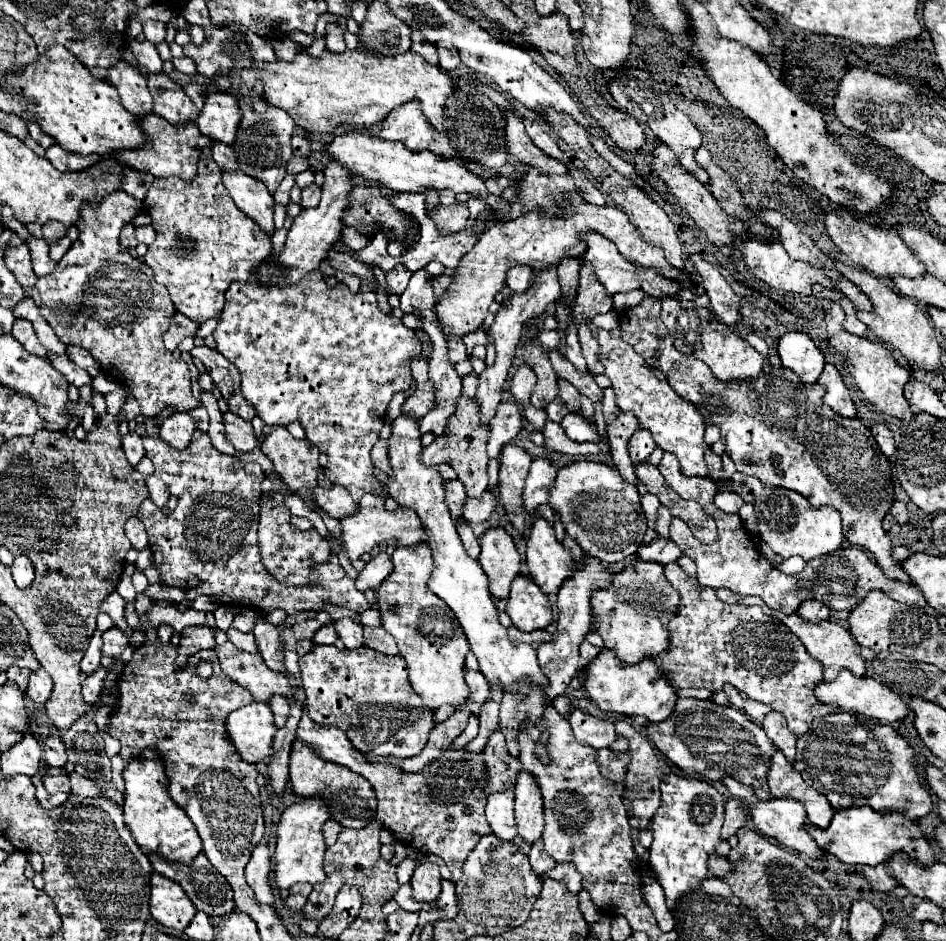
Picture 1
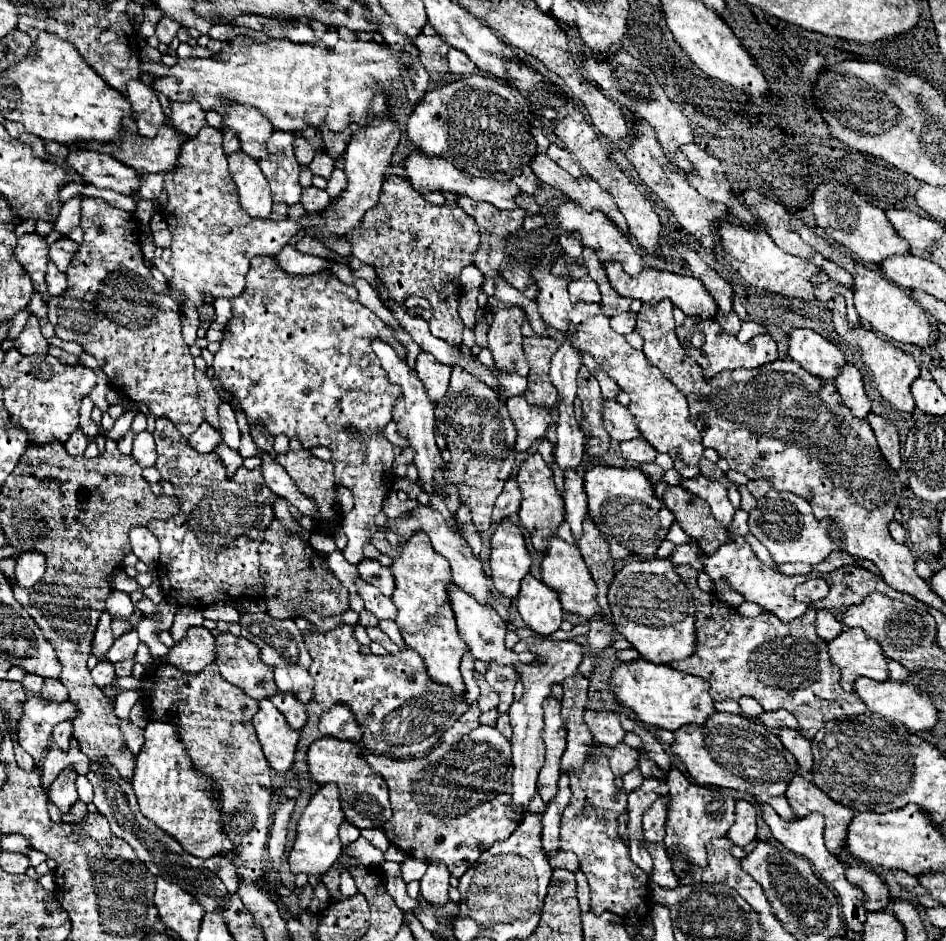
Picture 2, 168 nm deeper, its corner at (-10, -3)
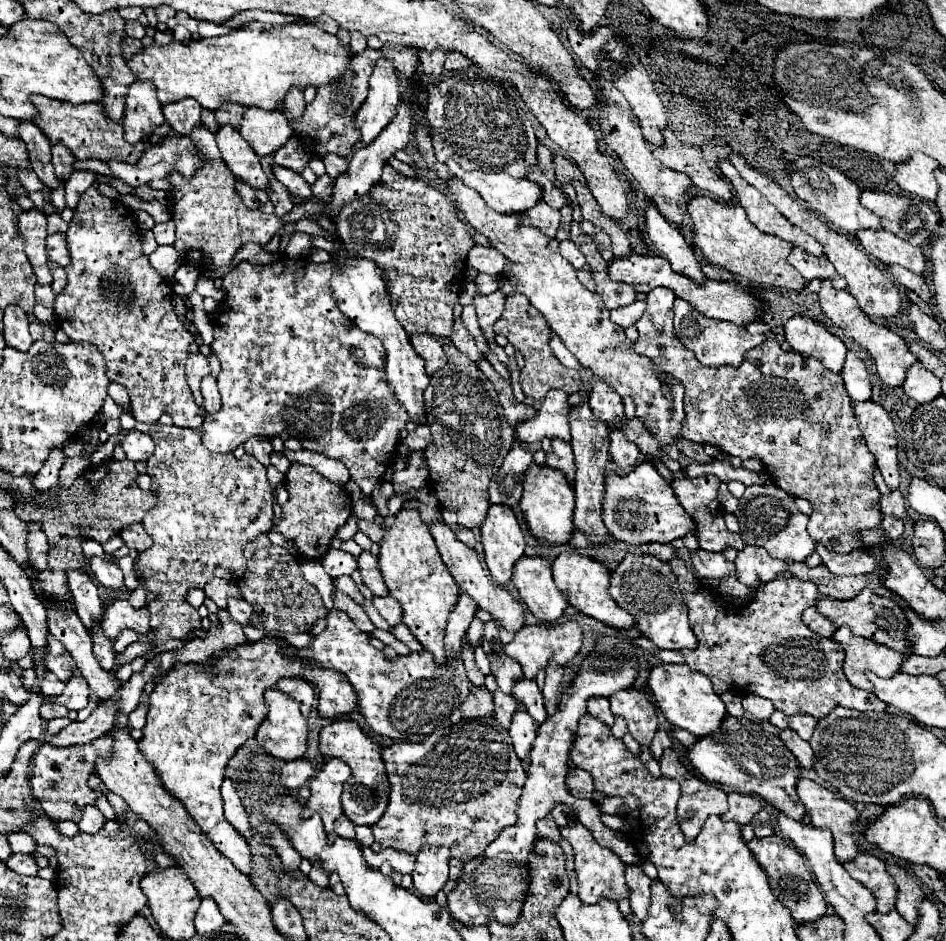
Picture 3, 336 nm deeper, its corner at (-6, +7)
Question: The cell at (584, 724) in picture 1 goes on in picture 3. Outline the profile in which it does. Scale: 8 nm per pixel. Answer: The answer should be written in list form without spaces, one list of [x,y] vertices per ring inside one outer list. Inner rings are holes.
[[[605,696],[589,698],[589,700],[587,700],[587,712],[589,712],[593,718],[601,720],[603,724],[613,726],[615,716],[613,716],[613,714],[611,714],[611,710],[609,710],[609,698],[605,698]]]

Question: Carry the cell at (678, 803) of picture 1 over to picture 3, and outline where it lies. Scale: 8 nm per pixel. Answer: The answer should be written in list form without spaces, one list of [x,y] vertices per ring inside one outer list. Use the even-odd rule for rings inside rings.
[[[667,748],[663,752],[663,758],[659,760],[659,764],[661,764],[661,774],[667,776],[667,778],[677,780],[679,786],[681,786],[681,796],[679,796],[679,804],[677,804],[677,820],[679,820],[679,826],[681,826],[681,830],[685,834],[685,840],[687,842],[693,842],[697,838],[703,822],[711,814],[721,816],[721,814],[725,814],[729,810],[727,794],[721,788],[717,788],[715,784],[709,784],[705,780],[699,780],[695,774],[691,774],[683,764],[679,764],[679,758],[677,758],[677,754],[671,748]]]

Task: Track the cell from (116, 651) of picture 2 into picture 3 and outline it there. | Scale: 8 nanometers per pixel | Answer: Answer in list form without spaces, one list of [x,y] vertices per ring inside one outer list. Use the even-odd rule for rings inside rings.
[[[123,630],[117,638],[115,638],[115,642],[113,642],[113,652],[115,654],[121,654],[129,644],[133,644],[133,642],[137,642],[137,632],[135,630]]]

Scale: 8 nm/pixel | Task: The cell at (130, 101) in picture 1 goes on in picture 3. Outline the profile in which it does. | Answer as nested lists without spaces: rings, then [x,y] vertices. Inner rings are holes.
[[[135,80],[127,90],[129,92],[123,114],[125,140],[131,144],[139,140],[149,140],[151,132],[165,120],[161,112],[161,102],[155,96],[155,86],[151,86],[151,82]]]

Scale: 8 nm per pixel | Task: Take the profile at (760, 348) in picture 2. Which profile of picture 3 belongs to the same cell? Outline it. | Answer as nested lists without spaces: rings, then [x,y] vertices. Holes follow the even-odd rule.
[[[675,300],[675,336],[685,344],[685,348],[693,350],[697,360],[703,366],[721,366],[721,364],[731,364],[731,366],[741,366],[745,360],[745,354],[759,346],[765,336],[763,334],[749,334],[745,326],[737,326],[733,322],[723,322],[723,320],[711,320],[699,314],[695,308],[691,308],[689,302],[685,300]]]

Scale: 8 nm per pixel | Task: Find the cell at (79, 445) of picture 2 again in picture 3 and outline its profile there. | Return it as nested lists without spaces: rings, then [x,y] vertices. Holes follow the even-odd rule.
[[[55,446],[47,458],[47,462],[43,464],[43,468],[39,470],[39,474],[33,480],[33,486],[37,490],[49,490],[59,482],[59,470],[63,466],[63,462],[67,460],[67,456],[63,454],[63,446]]]

